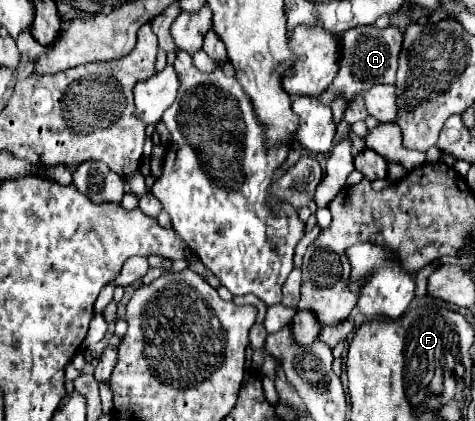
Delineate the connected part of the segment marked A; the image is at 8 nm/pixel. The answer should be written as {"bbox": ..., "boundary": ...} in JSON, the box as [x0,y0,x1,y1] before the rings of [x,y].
{"bbox":[320,24,404,106],"boundary":[[[390,24],[386,28],[372,26],[360,26],[344,32],[340,36],[342,44],[342,56],[340,56],[340,70],[330,84],[330,88],[320,96],[320,100],[330,106],[336,98],[344,98],[346,104],[354,100],[356,94],[368,92],[376,84],[396,84],[396,72],[398,72],[398,58],[402,52],[404,34],[396,24]]]}

